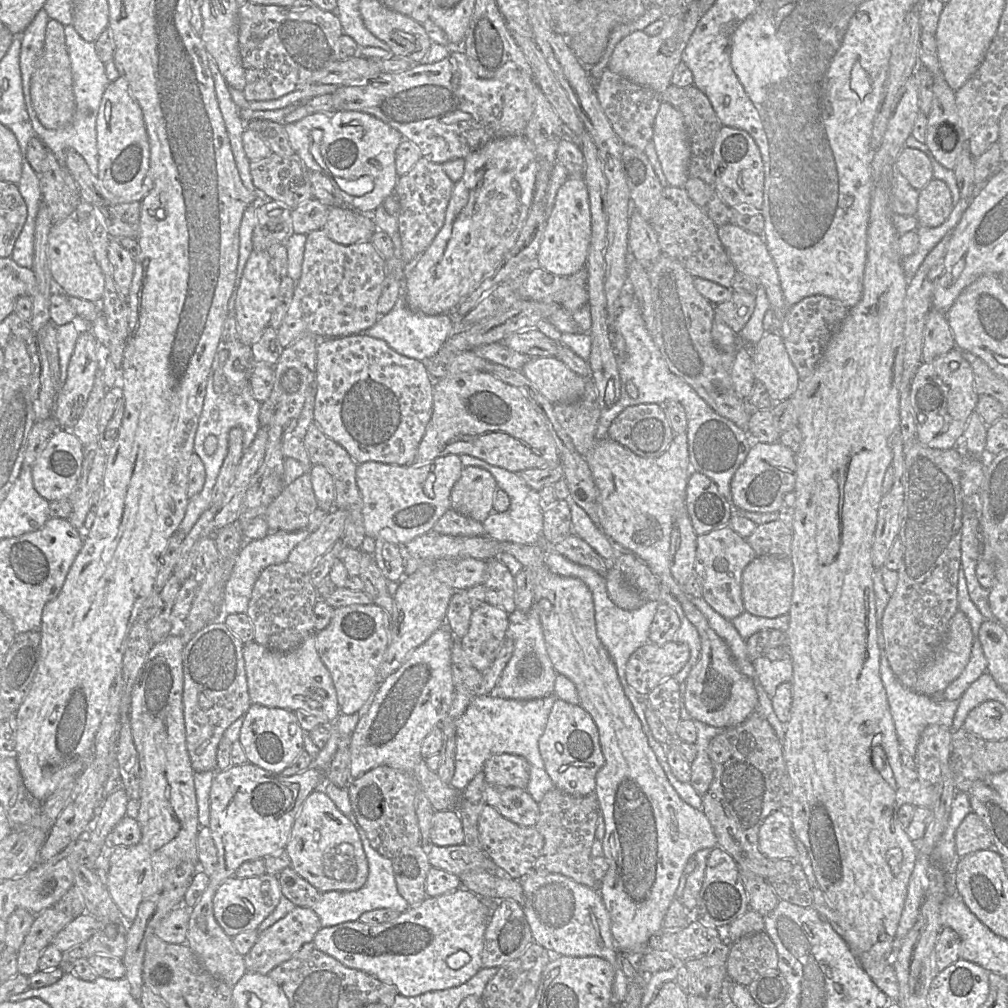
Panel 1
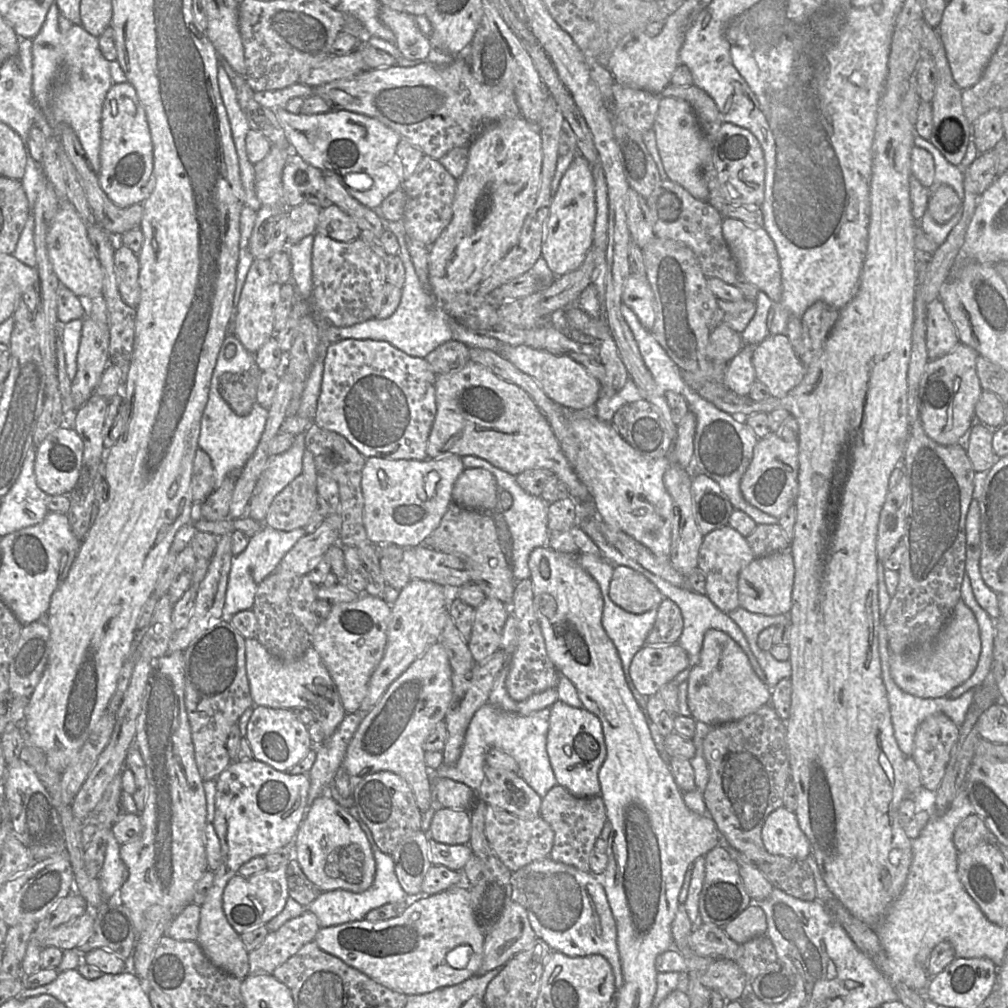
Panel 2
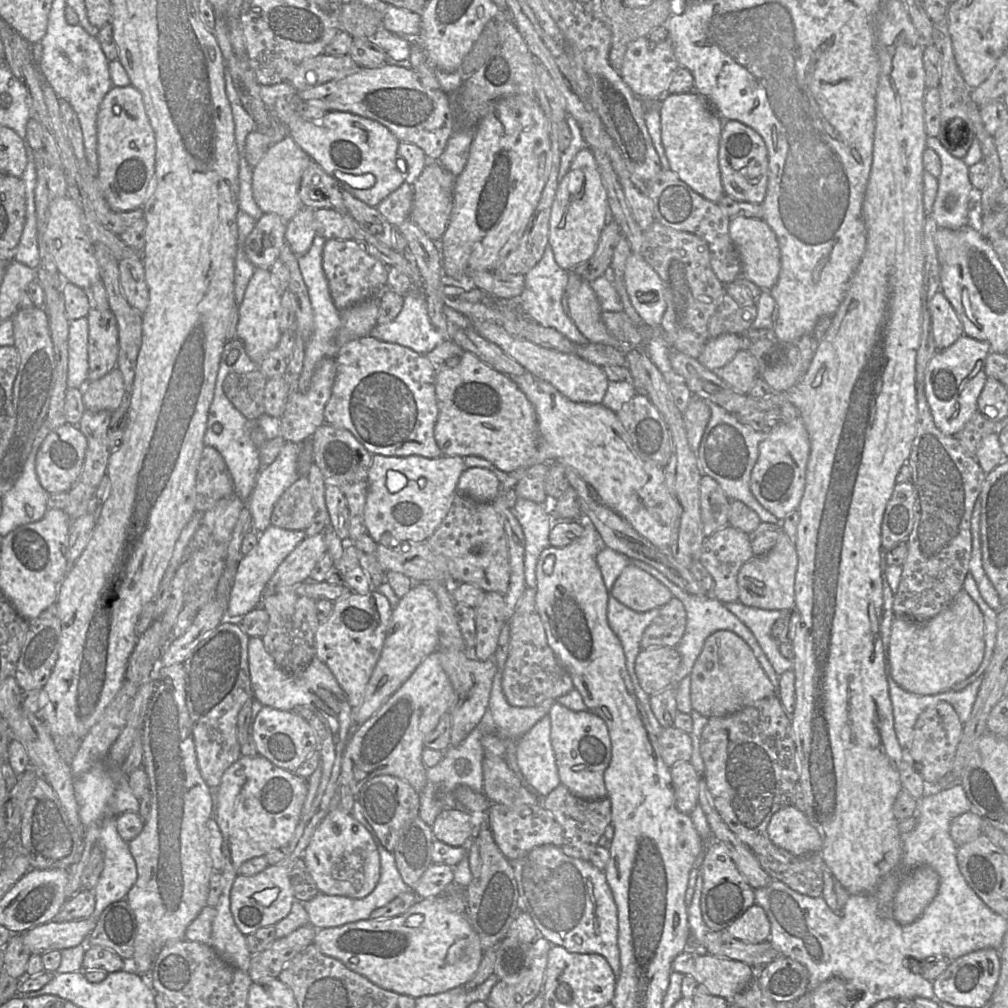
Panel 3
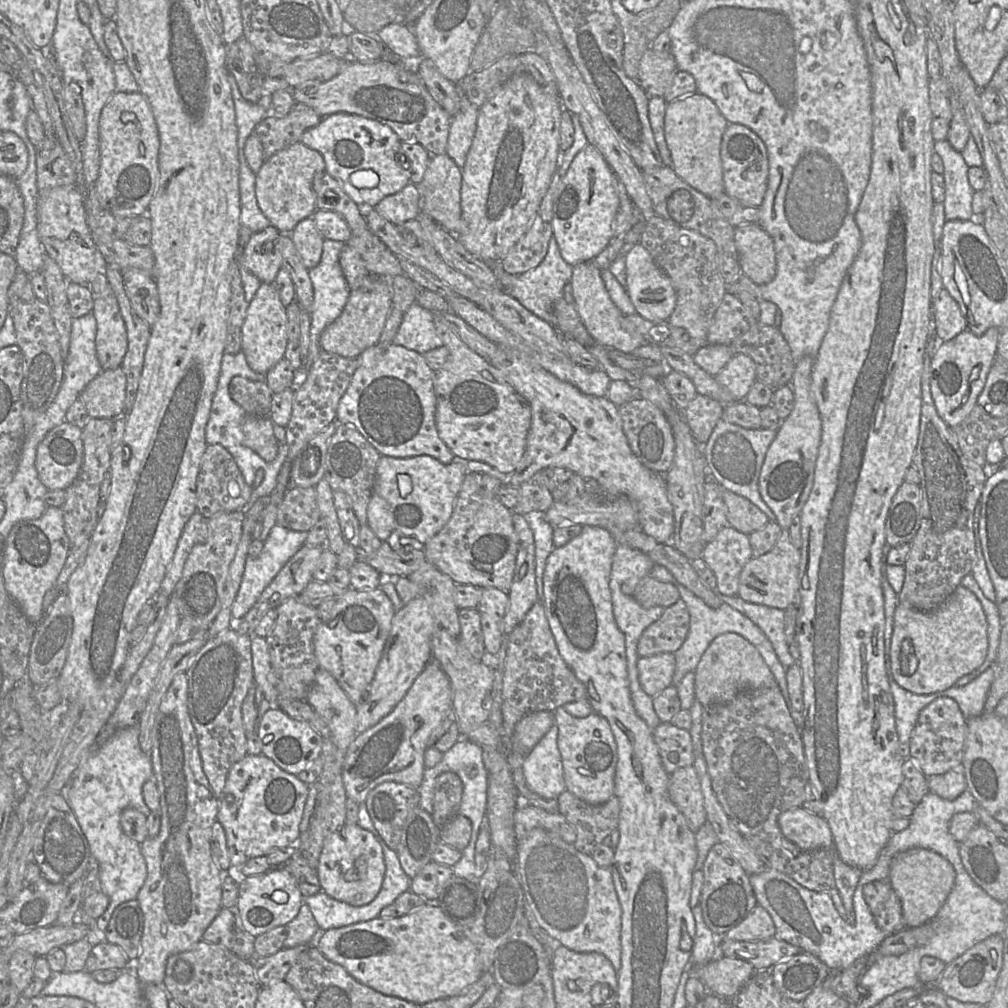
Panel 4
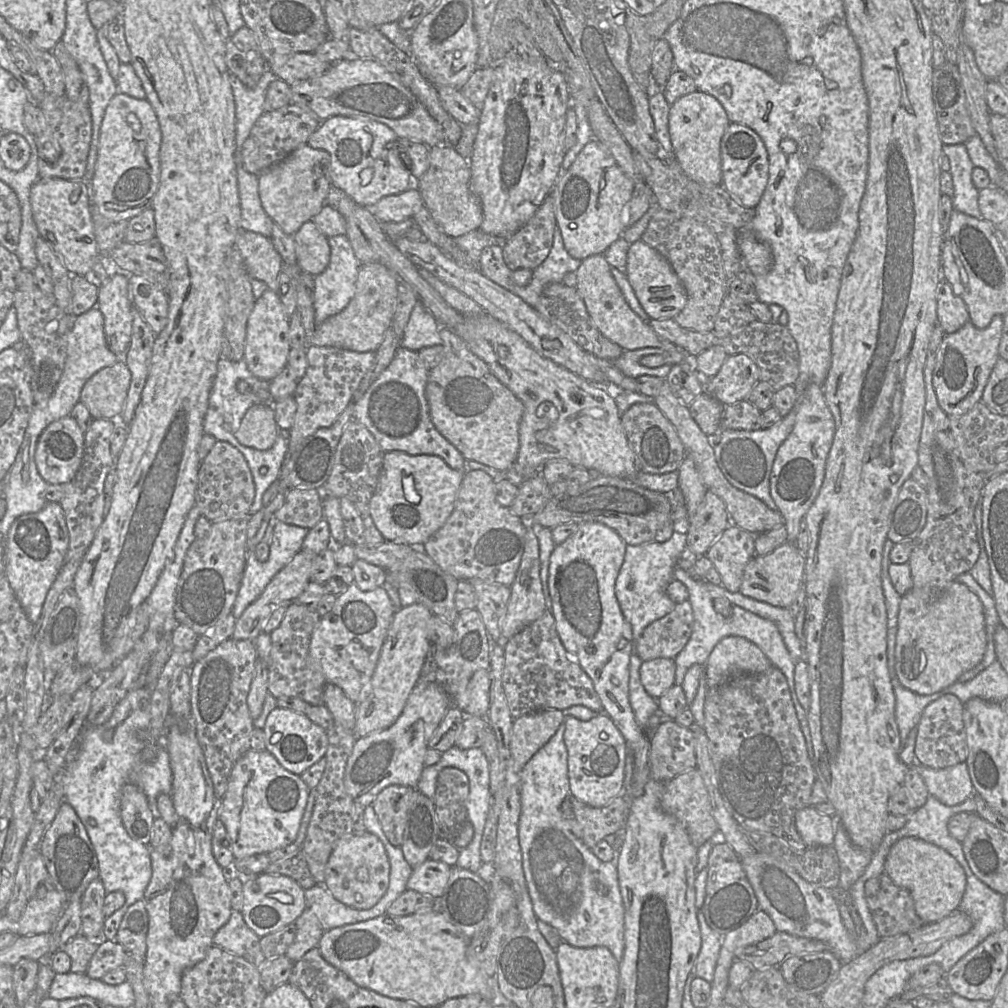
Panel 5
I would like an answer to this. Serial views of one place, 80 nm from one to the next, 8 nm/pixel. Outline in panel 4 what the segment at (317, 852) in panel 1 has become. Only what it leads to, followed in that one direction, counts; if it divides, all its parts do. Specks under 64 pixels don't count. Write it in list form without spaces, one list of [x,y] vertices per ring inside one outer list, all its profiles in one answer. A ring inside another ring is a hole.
[[[345,823],[325,841],[316,869],[321,890],[353,906],[364,906],[378,895],[385,875],[383,850],[374,835],[357,823]]]

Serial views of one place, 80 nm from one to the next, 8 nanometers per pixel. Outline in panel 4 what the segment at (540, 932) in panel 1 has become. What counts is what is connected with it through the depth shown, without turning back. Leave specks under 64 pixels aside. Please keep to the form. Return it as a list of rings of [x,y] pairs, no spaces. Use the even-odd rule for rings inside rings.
[[[542,828],[533,829],[519,842],[515,871],[527,906],[539,926],[562,946],[578,953],[597,952],[610,960],[615,971],[621,968],[622,909],[610,867],[600,867],[592,856],[578,851],[573,844]]]

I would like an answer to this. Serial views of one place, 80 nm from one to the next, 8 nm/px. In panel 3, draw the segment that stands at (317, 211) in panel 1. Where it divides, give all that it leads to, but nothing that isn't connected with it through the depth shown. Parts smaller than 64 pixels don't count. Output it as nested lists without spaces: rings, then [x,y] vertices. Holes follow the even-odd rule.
[[[303,207],[287,222],[286,243],[297,256],[302,256],[309,251],[316,231],[315,209]]]

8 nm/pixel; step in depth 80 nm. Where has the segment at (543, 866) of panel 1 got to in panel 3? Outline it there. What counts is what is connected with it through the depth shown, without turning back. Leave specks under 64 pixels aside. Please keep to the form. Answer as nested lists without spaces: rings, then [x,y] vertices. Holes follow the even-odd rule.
[[[560,784],[545,798],[541,798],[541,805],[553,814],[563,829],[564,842],[561,850],[570,857],[590,861],[601,836],[611,823],[610,799],[608,797],[598,800],[581,799]]]

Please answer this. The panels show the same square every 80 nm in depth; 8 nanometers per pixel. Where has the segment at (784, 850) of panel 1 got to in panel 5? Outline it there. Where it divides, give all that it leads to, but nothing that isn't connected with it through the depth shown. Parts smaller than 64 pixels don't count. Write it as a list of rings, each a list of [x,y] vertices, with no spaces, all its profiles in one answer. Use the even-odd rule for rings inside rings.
[[[808,806],[795,814],[795,826],[807,847],[832,846],[836,832],[835,817]]]

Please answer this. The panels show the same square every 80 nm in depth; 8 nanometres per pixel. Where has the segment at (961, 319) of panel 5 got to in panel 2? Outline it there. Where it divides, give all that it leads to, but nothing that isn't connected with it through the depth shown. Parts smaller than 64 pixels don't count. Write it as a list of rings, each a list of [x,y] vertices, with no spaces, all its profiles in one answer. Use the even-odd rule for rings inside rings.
[[[940,298],[928,305],[926,345],[929,359],[937,359],[952,351],[959,343],[955,325]]]

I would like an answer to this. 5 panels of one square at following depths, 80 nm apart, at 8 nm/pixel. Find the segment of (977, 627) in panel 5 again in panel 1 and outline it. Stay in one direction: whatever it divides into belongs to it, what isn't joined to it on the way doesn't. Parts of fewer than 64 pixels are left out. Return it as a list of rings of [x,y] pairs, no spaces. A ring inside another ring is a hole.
[[[957,610],[937,655],[919,671],[913,691],[931,697],[942,697],[946,688],[967,666],[973,641],[974,634],[967,616]]]

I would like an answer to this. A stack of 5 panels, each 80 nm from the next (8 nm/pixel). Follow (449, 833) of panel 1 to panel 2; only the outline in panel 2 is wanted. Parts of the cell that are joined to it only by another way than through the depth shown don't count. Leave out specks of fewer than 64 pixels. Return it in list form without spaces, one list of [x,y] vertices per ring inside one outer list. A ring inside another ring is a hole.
[[[439,808],[426,832],[430,839],[448,845],[468,845],[471,836],[470,811]]]

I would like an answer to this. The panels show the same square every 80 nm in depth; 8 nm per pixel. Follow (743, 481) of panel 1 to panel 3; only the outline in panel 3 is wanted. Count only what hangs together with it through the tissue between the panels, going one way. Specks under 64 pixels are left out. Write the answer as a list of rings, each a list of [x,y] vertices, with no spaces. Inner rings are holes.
[[[800,416],[791,423],[780,423],[768,431],[767,438],[759,444],[759,455],[751,472],[749,486],[757,501],[781,521],[791,511],[798,510],[805,488],[810,440]]]

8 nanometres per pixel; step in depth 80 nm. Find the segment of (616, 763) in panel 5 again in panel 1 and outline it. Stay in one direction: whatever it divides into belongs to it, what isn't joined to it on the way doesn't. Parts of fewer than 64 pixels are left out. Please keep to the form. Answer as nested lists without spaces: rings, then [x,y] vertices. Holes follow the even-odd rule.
[[[556,699],[545,731],[539,739],[539,751],[555,787],[572,796],[587,796],[595,792],[596,775],[603,767],[605,757],[598,727],[580,704],[573,705]]]

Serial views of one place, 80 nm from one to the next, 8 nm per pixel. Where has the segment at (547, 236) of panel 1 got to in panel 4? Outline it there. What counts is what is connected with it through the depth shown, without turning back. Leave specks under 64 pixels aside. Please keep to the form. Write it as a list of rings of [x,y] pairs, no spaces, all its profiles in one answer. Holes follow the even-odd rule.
[[[591,144],[581,149],[561,177],[556,193],[552,230],[562,258],[570,265],[591,261],[608,244],[612,221],[619,211],[617,177],[601,153]]]

